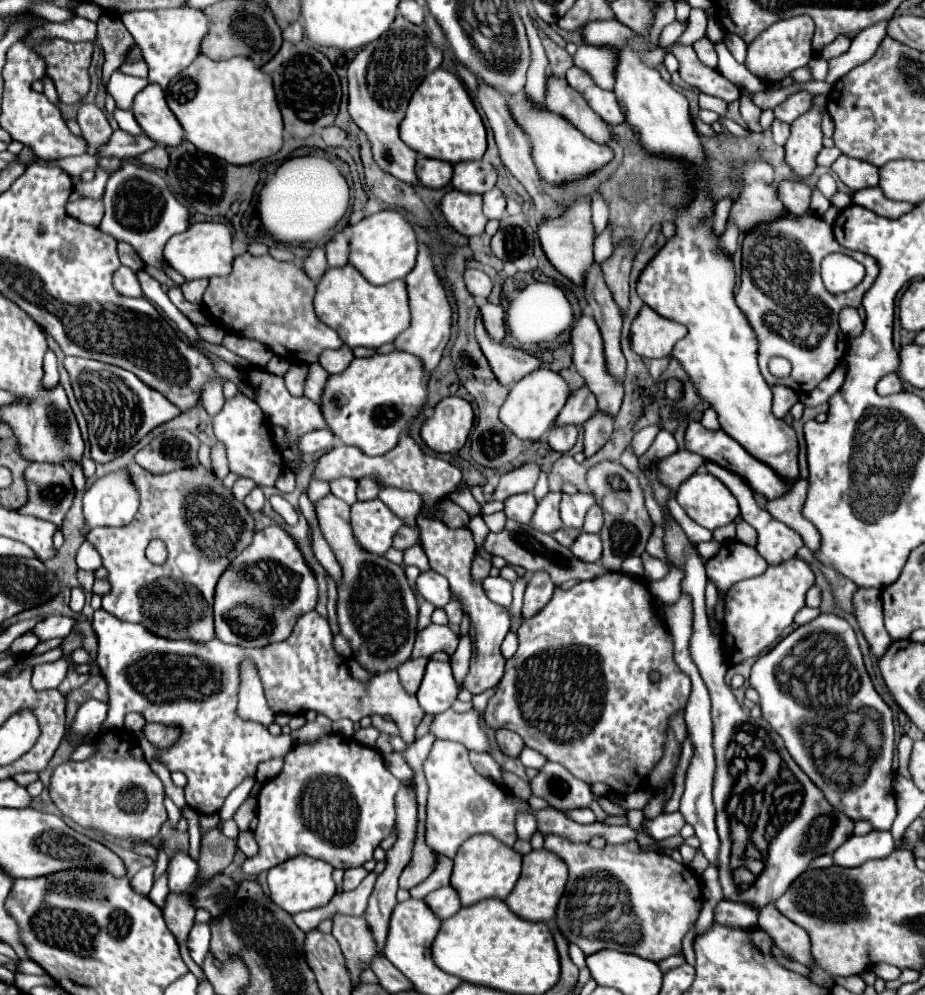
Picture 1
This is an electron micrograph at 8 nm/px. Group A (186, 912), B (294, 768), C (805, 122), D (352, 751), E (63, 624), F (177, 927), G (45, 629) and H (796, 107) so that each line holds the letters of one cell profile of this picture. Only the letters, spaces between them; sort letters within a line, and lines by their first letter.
A F
B D
C
E G
H

